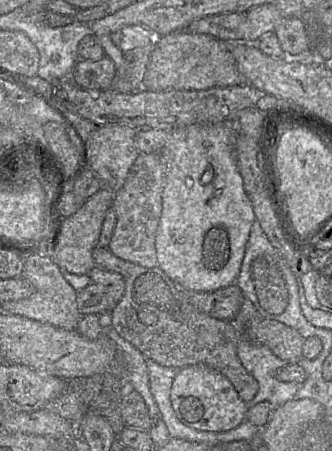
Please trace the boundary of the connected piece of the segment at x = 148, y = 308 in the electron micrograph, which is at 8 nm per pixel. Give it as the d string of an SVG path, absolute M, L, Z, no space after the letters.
M97 246L92 257L96 267L116 272L124 278L124 295L109 311L110 323L146 359L178 369L196 364L207 365L227 377L247 404L256 396L259 384L247 372L237 355L240 332L232 321L213 318L195 308L184 296L182 288L158 266L145 268L122 260L108 247Z

